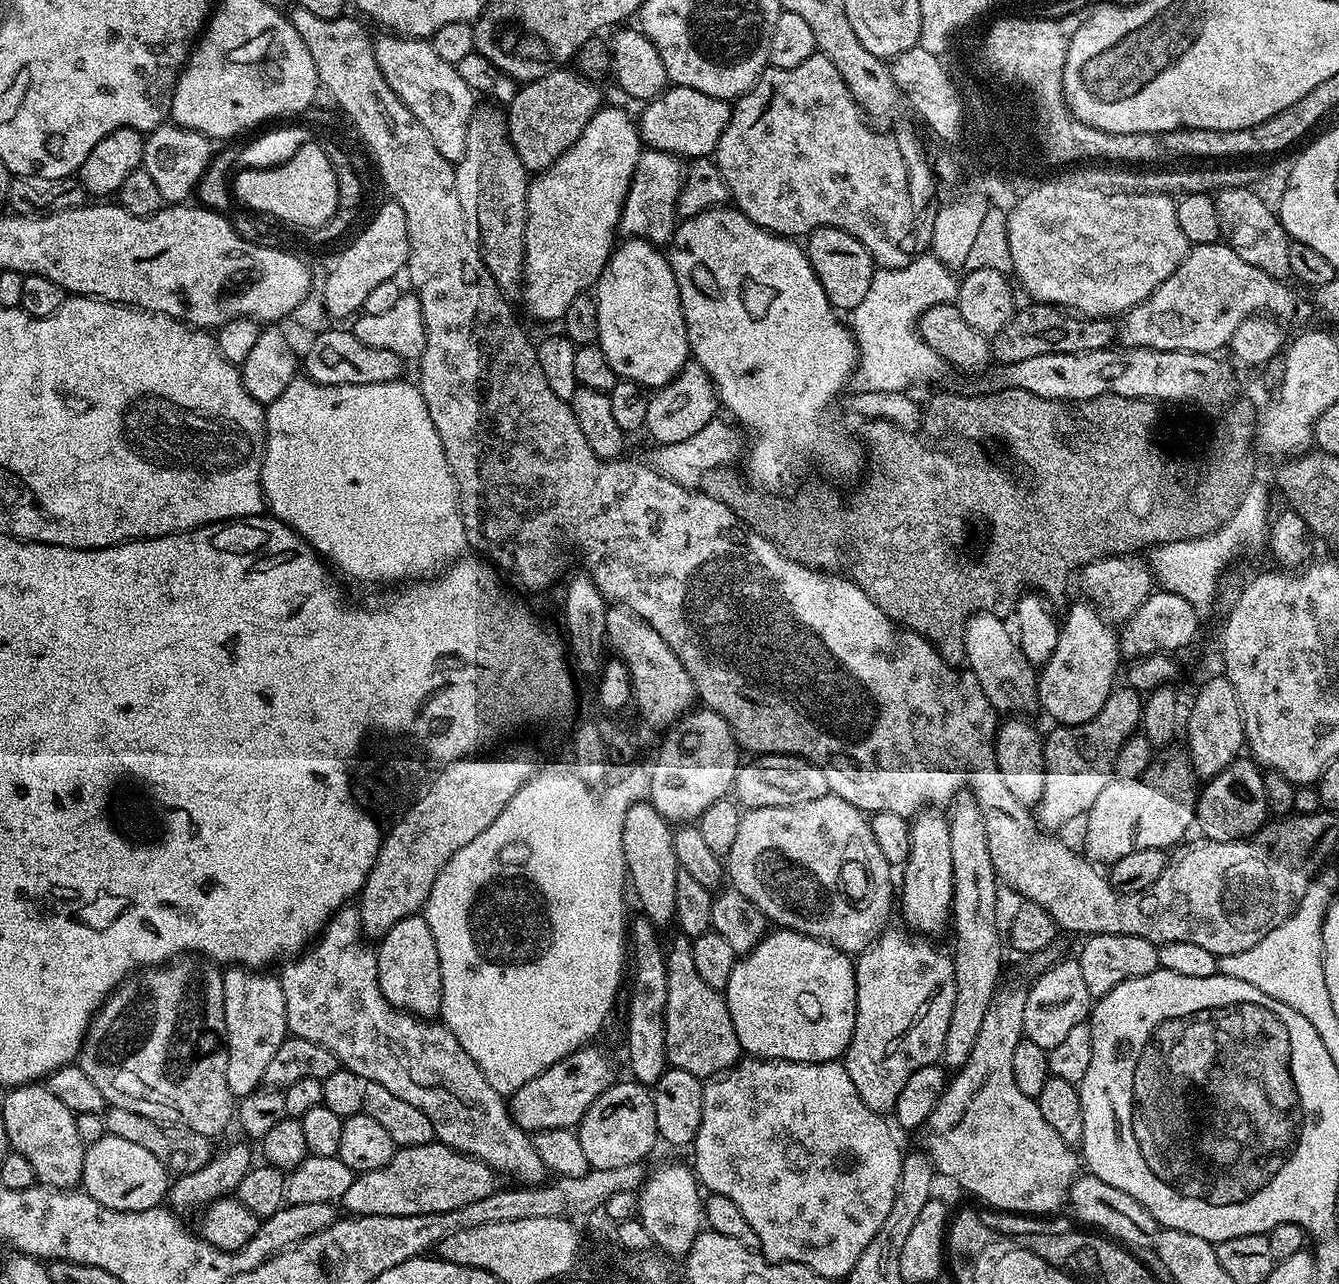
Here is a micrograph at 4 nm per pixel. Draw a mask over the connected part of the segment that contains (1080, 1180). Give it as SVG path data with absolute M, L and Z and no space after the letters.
M1091 1174L1077 1175L1072 1181L1072 1188L1068 1191L1067 1203L1072 1204L1072 1212L1084 1224L1089 1224L1092 1228L1101 1228L1104 1234L1107 1234L1113 1241L1119 1242L1121 1245L1127 1246L1132 1250L1140 1250L1136 1248L1151 1249L1156 1242L1156 1233L1158 1225L1154 1217L1150 1214L1150 1210L1146 1210L1146 1206L1142 1206L1142 1202L1138 1202L1134 1198L1130 1198L1130 1194L1118 1190L1115 1186L1109 1186L1107 1182L1102 1182L1102 1178Z

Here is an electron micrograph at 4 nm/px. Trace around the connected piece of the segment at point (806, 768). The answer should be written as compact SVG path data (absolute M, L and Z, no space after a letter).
M764 754L741 763L736 769L734 800L741 809L765 808L766 806L802 806L802 802L815 802L829 795L826 774L814 766L814 762L801 756L777 756Z

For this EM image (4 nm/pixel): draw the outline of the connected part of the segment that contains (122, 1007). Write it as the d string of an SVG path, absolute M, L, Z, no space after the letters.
M188 954L183 958L177 958L167 964L159 966L153 966L150 968L142 968L132 973L132 975L126 977L120 985L116 987L113 992L108 996L108 999L101 1004L96 1015L93 1016L92 1020L88 1024L88 1033L84 1035L84 1042L80 1046L80 1055L78 1057L78 1063L80 1069L86 1074L86 1078L90 1078L90 1082L94 1082L94 1086L98 1086L98 1090L102 1090L102 1098L113 1108L121 1108L122 1110L134 1110L134 1114L142 1114L146 1118L151 1120L161 1120L163 1124L181 1124L183 1128L189 1128L194 1130L198 1134L207 1136L209 1138L216 1138L216 1135L227 1126L228 1123L233 1123L234 1120L234 1097L230 1086L226 1082L226 1058L228 1057L228 1041L225 1040L224 1035L226 1034L226 1014L224 1013L224 995L222 994L222 986L224 985L224 977L221 969L217 967L213 961L207 958L197 958L195 955Z

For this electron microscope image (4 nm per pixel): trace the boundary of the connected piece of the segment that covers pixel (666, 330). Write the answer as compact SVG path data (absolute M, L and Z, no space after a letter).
M628 238L613 251L608 265L594 285L598 306L598 341L602 354L612 361L614 374L622 380L632 380L641 389L665 388L690 360L686 322L680 305L678 282L668 264L667 255L649 240Z

